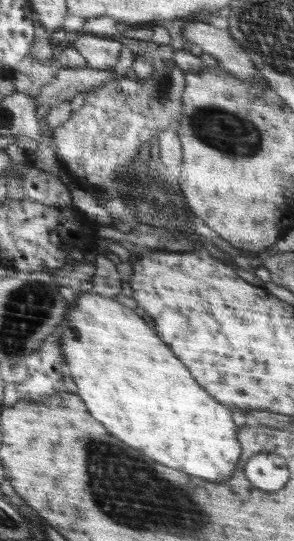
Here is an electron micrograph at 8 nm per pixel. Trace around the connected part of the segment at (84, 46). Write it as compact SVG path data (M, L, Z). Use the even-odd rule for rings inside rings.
M80 32L73 38L74 47L86 58L86 65L90 68L110 70L118 63L122 45L117 39L106 39L106 37L97 36Z

